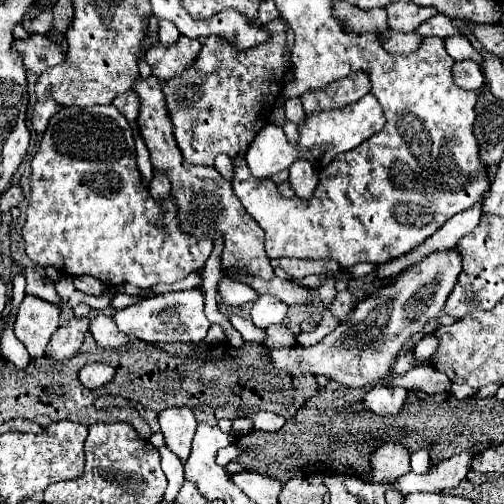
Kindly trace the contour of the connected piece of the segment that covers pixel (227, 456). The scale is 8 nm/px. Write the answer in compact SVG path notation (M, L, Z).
M227 445L225 449L221 449L221 451L217 453L217 463L219 463L219 465L227 465L227 463L231 463L237 455L239 455L239 449L233 447L233 445Z

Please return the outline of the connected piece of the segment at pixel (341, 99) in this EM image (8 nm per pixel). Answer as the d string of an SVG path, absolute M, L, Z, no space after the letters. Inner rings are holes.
M355 71L349 77L337 79L327 89L321 91L307 91L301 101L305 113L317 113L317 111L331 111L341 109L345 105L351 105L359 101L363 95L371 91L371 79L369 73Z

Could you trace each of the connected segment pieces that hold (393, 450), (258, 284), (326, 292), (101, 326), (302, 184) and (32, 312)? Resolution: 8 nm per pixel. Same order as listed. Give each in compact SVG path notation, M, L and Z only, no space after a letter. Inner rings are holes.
M387 443L387 445L379 447L379 449L373 453L373 457L371 457L371 467L373 467L373 471L371 471L371 475L369 475L369 481L375 481L375 483L379 483L379 481L395 481L397 477L409 473L409 453L407 453L401 445Z
M275 277L271 281L249 279L249 287L253 287L259 295L271 293L285 303L305 303L305 301L311 301L311 297L313 297L313 291L309 287L299 287L299 285L293 285L279 277Z
M326 280L317 287L318 293L323 303L331 303L331 301L333 300L334 296L337 293L334 285L334 281Z
M99 313L91 319L91 333L93 333L97 345L103 349L117 349L117 347L125 347L125 345L133 343L133 339L129 339L125 333L117 331L117 325L113 323L113 319L103 313Z
M297 159L297 163L293 163L289 167L289 183L295 189L297 197L309 199L319 177L317 177L317 169L311 167L311 163L307 159Z
M29 295L19 307L15 337L27 347L31 359L37 359L43 357L43 349L59 325L59 307Z

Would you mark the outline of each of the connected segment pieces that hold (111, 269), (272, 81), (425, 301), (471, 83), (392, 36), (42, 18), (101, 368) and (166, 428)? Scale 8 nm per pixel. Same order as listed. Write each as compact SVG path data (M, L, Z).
M95 105L85 107L85 111L77 107L71 109L63 107L49 119L47 131L31 161L33 173L27 197L27 221L21 231L29 259L43 269L55 267L61 275L89 275L101 279L101 283L109 287L131 283L149 289L155 283L177 283L189 273L199 271L213 249L213 241L197 241L181 233L173 201L167 199L161 207L151 199L135 163L135 141L129 121L115 105Z
M275 19L265 25L269 31L269 39L261 45L249 47L245 51L235 49L229 39L221 39L219 35L205 37L205 43L201 47L199 57L193 61L191 67L187 67L183 73L175 75L171 81L165 81L163 93L167 97L167 111L171 115L171 123L175 127L175 139L177 147L181 149L183 157L193 165L213 165L215 157L219 153L235 157L245 157L251 141L255 135L267 125L267 117L271 109L275 107L285 81L287 81L287 31L285 23L281 19Z
M455 249L431 253L421 263L397 275L391 285L361 301L347 323L337 325L337 329L325 335L317 345L269 349L267 359L291 377L305 377L307 373L315 377L327 375L351 389L371 389L391 375L393 361L397 361L401 349L411 341L411 335L421 333L425 323L439 315L459 273L461 259Z
M459 61L453 65L453 81L461 89L481 89L485 83L483 71L475 61Z
M387 31L387 35L379 35L379 43L391 55L411 55L413 51L419 49L419 45L423 43L423 37L415 33Z
M49 7L49 9L41 11L39 15L31 17L31 29L35 33L47 33L51 29L51 21L53 21L53 9Z
M89 363L87 367L83 367L81 371L81 383L85 387L101 387L107 381L111 381L113 377L113 367L107 367L103 363Z
M171 407L159 413L161 433L165 435L167 447L185 461L191 451L191 441L197 431L197 421L189 407Z

